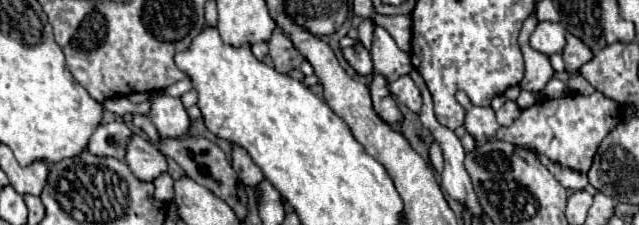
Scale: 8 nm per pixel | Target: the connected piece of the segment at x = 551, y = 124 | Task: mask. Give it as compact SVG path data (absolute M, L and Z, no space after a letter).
M594 92L592 96L568 94L564 98L554 100L542 98L534 106L522 110L522 114L518 116L518 120L514 120L512 126L500 128L496 132L496 138L510 142L514 146L532 148L540 154L546 154L552 162L558 162L562 166L586 174L598 150L598 144L622 120L620 112L622 112L620 104L602 96L600 92Z

